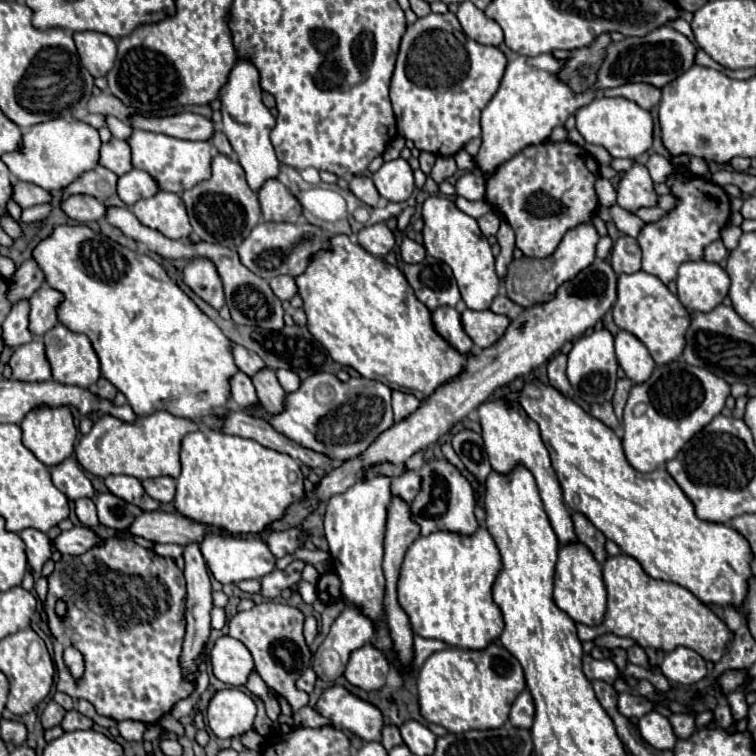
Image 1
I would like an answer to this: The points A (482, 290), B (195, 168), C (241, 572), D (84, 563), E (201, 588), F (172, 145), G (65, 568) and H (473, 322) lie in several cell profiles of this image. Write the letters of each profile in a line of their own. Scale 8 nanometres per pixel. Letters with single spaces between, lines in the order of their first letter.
A
B F
C
D G
E
H

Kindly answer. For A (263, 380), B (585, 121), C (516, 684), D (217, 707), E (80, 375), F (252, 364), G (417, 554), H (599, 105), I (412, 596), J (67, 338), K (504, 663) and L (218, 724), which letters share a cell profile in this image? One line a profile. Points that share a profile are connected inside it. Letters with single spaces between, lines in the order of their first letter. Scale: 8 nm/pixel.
A
B H
C K
D L
E J
F
G I

